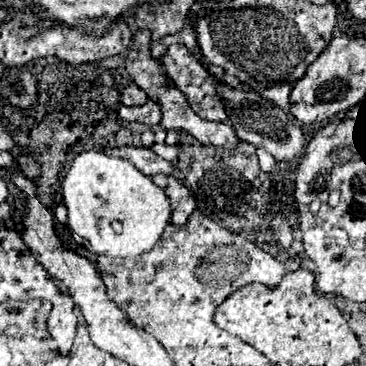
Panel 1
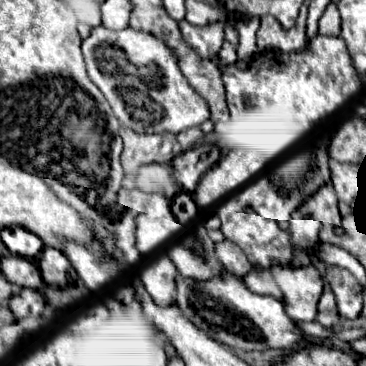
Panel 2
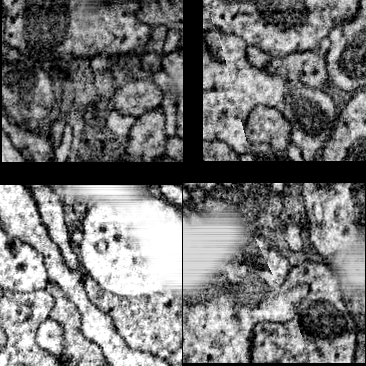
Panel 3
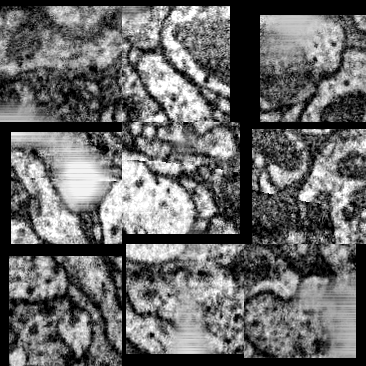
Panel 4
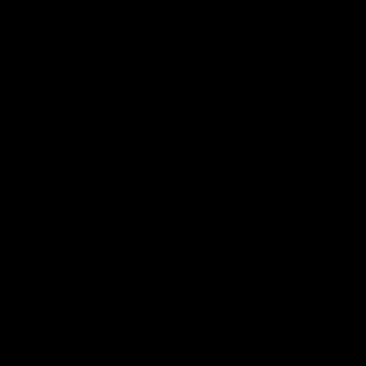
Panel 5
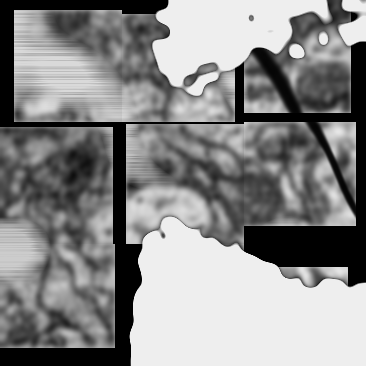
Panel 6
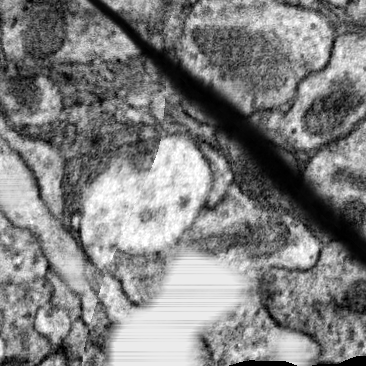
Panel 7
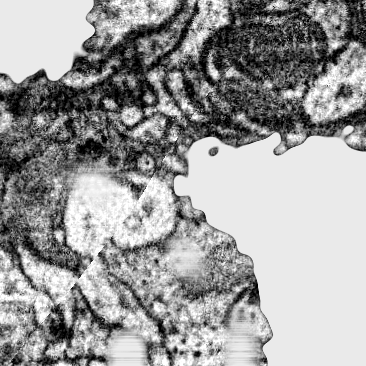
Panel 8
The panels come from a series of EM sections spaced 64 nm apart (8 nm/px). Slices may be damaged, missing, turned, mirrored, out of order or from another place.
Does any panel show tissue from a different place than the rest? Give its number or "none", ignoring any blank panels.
2

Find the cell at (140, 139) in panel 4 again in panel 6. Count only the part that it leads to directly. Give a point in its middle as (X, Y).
(230, 167)

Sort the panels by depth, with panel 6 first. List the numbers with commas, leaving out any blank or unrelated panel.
6, 3, 7, 4, 1, 8

